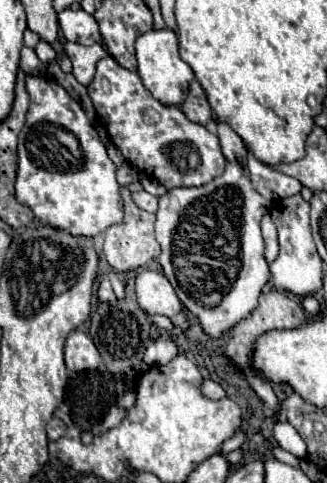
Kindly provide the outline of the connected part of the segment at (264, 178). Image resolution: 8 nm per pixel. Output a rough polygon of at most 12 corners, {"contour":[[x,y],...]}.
{"contour":[[248,155],[254,189],[268,201],[302,191],[298,179]]}

